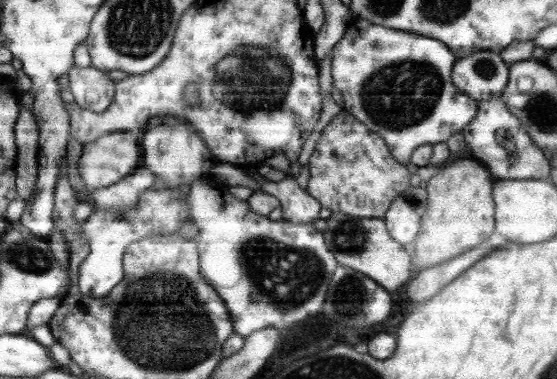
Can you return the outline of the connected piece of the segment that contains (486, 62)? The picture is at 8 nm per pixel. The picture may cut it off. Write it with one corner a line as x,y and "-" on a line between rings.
490,50
456,59
452,73
459,91
478,102
500,98
508,83
508,75
507,62

